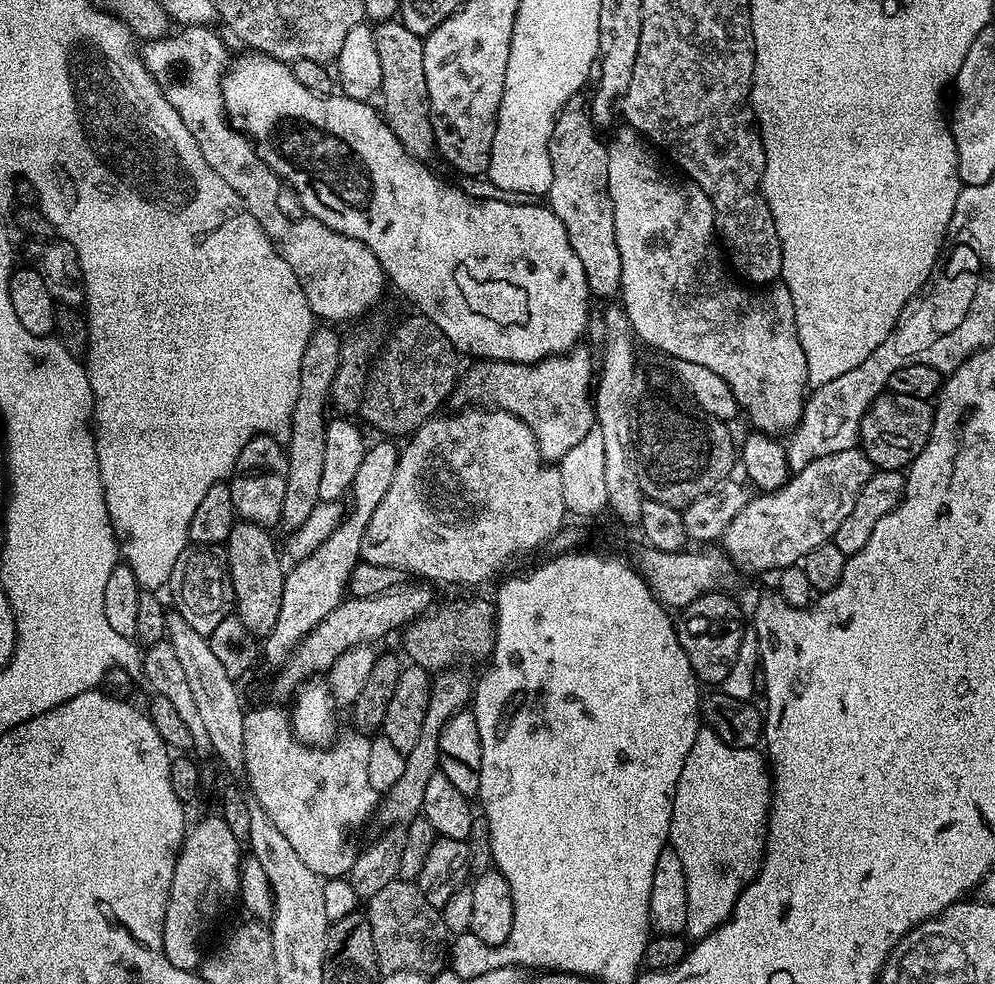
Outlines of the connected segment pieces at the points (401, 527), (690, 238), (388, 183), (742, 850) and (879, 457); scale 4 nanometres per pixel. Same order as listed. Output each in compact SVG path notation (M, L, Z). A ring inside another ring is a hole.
M464 406L461 412L452 412L449 416L437 414L427 420L418 431L411 433L408 445L400 448L400 461L394 470L394 482L390 482L390 490L382 502L378 502L378 510L370 518L366 532L362 534L360 559L365 564L390 566L402 570L405 574L414 575L423 581L441 580L444 584L480 584L499 564L504 564L515 552L532 552L539 544L553 539L561 531L560 523L566 517L563 504L561 479L555 463L549 462L541 456L534 434L520 417L504 412L501 408L491 406Z
M620 126L612 134L606 143L608 193L614 206L614 230L618 254L622 258L618 296L624 313L630 318L635 339L665 352L672 360L695 362L697 366L714 370L714 374L730 386L740 412L748 415L755 431L791 433L800 423L809 383L806 354L802 354L802 342L798 342L794 298L790 298L790 290L783 282L767 286L735 284L728 277L729 269L722 259L722 248L716 234L716 215L710 198L706 198L702 189L691 180L675 180L667 176L648 153L649 141L640 133Z
M253 50L245 51L245 56L240 56L231 61L230 67L224 77L224 110L228 114L228 119L233 128L243 132L249 140L255 142L256 151L260 157L266 162L266 166L270 166L270 170L274 170L276 175L280 177L283 183L289 184L298 192L301 198L302 206L305 213L311 216L313 220L322 222L326 226L330 226L330 230L338 230L342 234L346 234L350 238L354 238L358 242L362 242L371 250L373 254L380 259L380 265L384 271L387 283L392 284L413 304L415 311L421 316L430 318L430 322L434 322L434 326L438 326L438 330L442 330L442 334L446 334L446 338L450 338L452 345L456 347L457 353L463 354L464 352L468 358L479 358L481 360L501 360L502 362L514 362L515 364L534 364L537 360L544 360L547 356L558 356L565 352L572 351L581 343L580 335L584 332L584 327L588 324L588 300L590 301L590 293L588 291L588 283L586 282L586 274L582 270L582 262L578 262L578 254L574 254L574 250L570 246L570 238L566 226L562 226L562 222L557 216L552 213L552 209L545 206L540 202L517 202L512 198L500 198L504 200L475 200L468 192L463 192L460 188L455 188L452 184L443 184L434 173L431 172L429 165L422 160L415 160L411 154L402 146L402 142L398 142L398 138L394 138L394 130L390 130L388 121L384 119L379 111L376 112L371 107L371 103L363 100L351 100L349 96L343 94L333 94L331 96L319 96L314 94L314 90L306 90L306 86L302 86L302 82L298 82L298 78L294 78L291 67L283 60L276 60L272 56L266 56L263 52L256 52Z
M702 728L691 741L690 753L682 766L682 773L675 788L675 800L672 807L671 826L669 828L669 845L682 861L683 874L686 877L687 916L685 935L692 940L708 936L718 926L725 923L733 910L741 890L745 888L760 872L760 862L764 858L764 846L768 838L768 810L770 807L770 772L763 755L759 756L756 748L734 748L724 742L709 728Z
M885 391L866 410L860 423L858 447L870 458L873 469L899 472L922 454L926 442L930 442L930 430L934 426L934 408L922 398L910 398L906 394Z

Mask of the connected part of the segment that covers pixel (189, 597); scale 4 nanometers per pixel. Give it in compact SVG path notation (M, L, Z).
M198 544L184 548L182 554L178 554L178 562L174 562L171 588L175 611L186 618L187 624L198 630L198 634L208 637L222 618L233 615L234 586L228 573L228 557L219 547Z

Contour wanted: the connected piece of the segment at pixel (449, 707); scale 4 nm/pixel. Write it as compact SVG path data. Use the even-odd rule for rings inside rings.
M445 670L435 673L430 702L426 706L426 718L422 721L422 734L418 734L418 742L414 742L414 750L410 750L404 757L404 773L388 792L383 793L378 805L378 818L384 826L396 826L401 822L413 820L424 811L426 798L426 782L437 772L440 763L438 738L442 734L442 726L454 713L469 707L474 696L474 680L468 677L464 670Z

